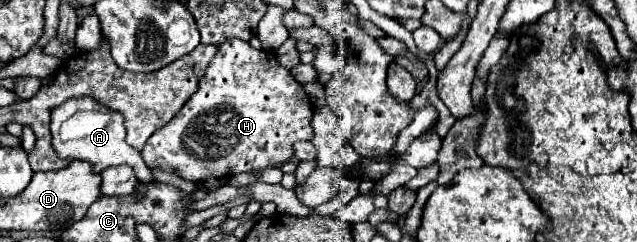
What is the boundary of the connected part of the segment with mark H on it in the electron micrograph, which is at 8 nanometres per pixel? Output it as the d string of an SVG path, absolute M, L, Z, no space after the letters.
M230 39L230 41L224 41L220 47L218 47L218 53L212 57L206 73L200 77L200 83L198 83L198 91L186 101L186 105L178 111L178 115L168 123L164 125L162 129L158 129L158 133L154 133L146 147L142 149L142 157L144 157L144 163L150 167L150 169L160 169L160 171L166 171L166 173L176 173L180 175L182 179L186 181L192 181L192 183L198 183L198 181L204 181L208 177L232 177L236 173L242 173L242 171L252 171L252 169L266 169L266 167L274 167L278 163L286 163L292 159L294 151L292 151L292 145L296 141L312 141L312 115L314 115L314 105L310 101L310 97L306 95L304 87L290 75L288 69L284 69L278 61L276 61L276 53L270 53L270 51L264 51L264 49L252 49L248 45L248 41L242 41L242 39Z

